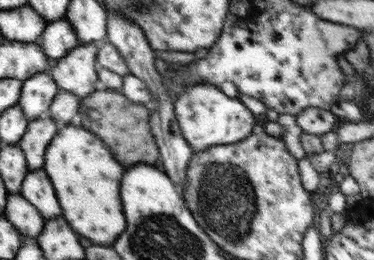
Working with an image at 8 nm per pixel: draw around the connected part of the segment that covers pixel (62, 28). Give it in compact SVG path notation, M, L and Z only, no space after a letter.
M66 17L48 22L48 28L38 43L42 45L44 53L53 65L81 45L80 37L76 35L76 32L78 31L74 31L74 27L70 25L70 21Z

